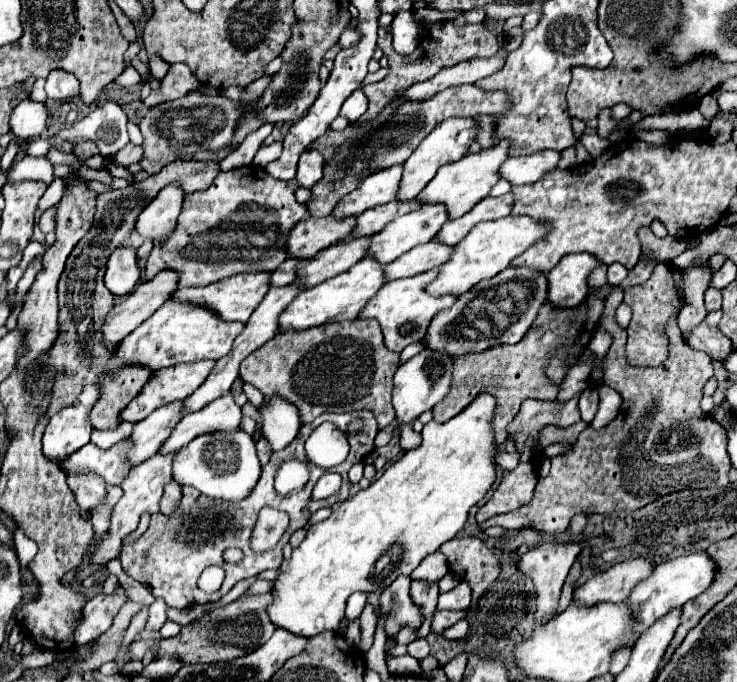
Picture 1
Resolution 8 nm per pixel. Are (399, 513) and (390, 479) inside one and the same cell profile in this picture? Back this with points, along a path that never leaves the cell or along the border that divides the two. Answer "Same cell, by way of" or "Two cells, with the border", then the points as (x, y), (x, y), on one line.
Same cell, by way of (395, 496)

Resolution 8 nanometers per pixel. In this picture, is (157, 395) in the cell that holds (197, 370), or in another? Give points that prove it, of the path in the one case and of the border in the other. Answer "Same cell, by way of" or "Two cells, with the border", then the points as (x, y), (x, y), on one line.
Same cell, by way of (178, 383)

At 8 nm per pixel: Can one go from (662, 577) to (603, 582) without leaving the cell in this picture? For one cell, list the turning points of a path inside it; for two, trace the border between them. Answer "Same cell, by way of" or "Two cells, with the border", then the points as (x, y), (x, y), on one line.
Two cells, with the border (625, 601), (638, 586), (638, 583), (644, 582), (652, 575), (657, 565)

